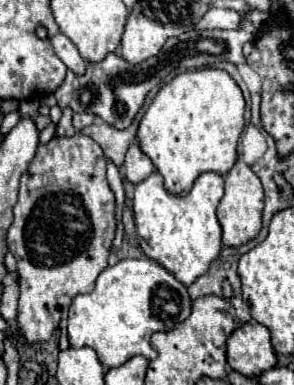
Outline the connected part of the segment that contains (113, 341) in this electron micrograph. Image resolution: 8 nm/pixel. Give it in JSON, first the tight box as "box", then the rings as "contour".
{"box":[69,259,191,367],"contour":[[[121,259],[119,263],[107,267],[95,289],[87,295],[77,295],[69,309],[69,343],[71,347],[91,347],[103,367],[119,367],[135,355],[143,355],[145,359],[155,359],[157,353],[149,345],[149,337],[155,331],[171,331],[177,323],[185,321],[191,313],[191,299],[187,295],[187,287],[179,283],[167,269],[151,259]]]}

